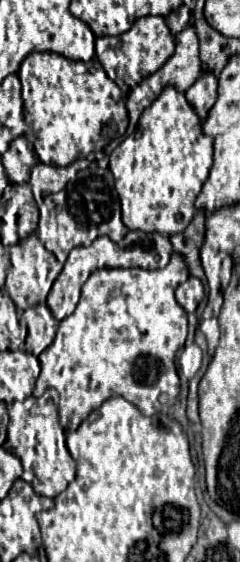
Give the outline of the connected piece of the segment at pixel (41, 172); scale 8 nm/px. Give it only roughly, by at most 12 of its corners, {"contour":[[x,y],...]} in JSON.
{"contour":[[87,158],[68,167],[38,163],[29,184],[38,205],[44,197],[64,189],[80,169],[90,165]]}

